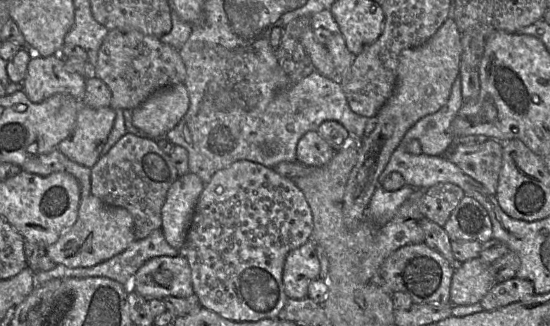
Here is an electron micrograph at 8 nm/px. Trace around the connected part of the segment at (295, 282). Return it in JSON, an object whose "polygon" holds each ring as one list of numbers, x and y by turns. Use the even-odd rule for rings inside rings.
{"polygon":[[309,240,287,255,282,280,289,299,307,298,310,283,320,279,321,264,316,248,317,244]]}

